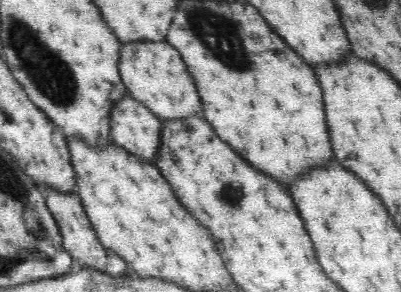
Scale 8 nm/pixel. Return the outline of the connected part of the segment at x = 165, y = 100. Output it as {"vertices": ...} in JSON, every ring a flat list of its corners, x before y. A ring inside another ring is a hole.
{"vertices":[[134,43,122,51,122,81,129,95,146,105,162,121,186,121,192,117,204,119,204,103,198,93,198,85,188,71,178,49,168,43]]}

